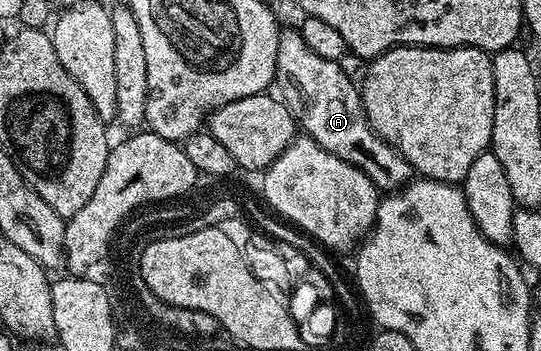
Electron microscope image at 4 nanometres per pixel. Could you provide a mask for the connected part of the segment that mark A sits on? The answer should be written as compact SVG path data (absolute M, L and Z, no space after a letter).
M281 29L274 82L277 87L280 85L279 97L296 119L299 129L322 144L326 152L338 156L338 160L346 160L346 164L354 164L366 172L377 190L395 192L412 181L412 165L374 132L364 114L357 83L352 83L351 76L342 67L340 62L331 62L318 56L318 52L310 52L299 29Z

